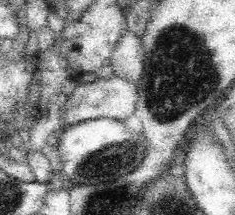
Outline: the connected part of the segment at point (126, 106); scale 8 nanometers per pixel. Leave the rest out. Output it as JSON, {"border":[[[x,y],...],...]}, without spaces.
{"border":[[[121,77],[97,79],[93,83],[77,83],[73,95],[67,99],[67,103],[63,107],[63,123],[77,125],[77,123],[85,123],[91,119],[103,119],[103,117],[127,121],[129,117],[135,115],[137,101],[139,101],[137,83],[131,83],[127,79],[121,79]]]}

